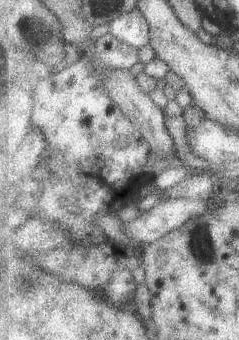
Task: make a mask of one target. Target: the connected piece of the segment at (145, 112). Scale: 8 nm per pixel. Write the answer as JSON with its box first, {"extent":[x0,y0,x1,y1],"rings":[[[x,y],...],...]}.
{"extent":[103,68,177,160],"rings":[[[125,68],[125,70],[109,70],[109,72],[103,72],[105,74],[103,82],[105,82],[107,92],[130,115],[131,120],[140,127],[144,139],[150,143],[150,148],[153,152],[157,152],[165,160],[171,158],[171,156],[177,156],[177,152],[175,152],[175,140],[169,134],[169,126],[167,126],[167,118],[165,118],[163,108],[153,100],[150,93],[143,92],[143,88],[139,86],[139,75],[133,75],[130,69]]]}

